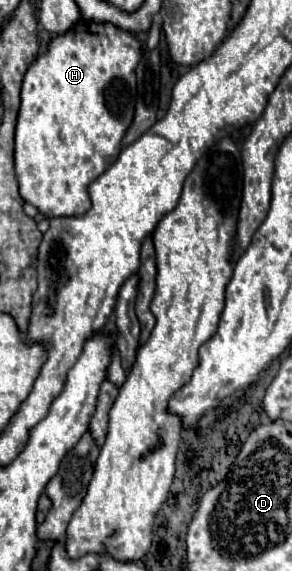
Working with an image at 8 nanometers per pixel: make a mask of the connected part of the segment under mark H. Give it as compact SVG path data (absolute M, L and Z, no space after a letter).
M78 22L72 30L66 34L54 38L48 46L48 50L36 58L36 62L28 68L24 82L22 82L22 104L20 104L20 114L18 114L18 126L16 126L16 178L20 184L20 196L24 202L32 204L38 208L40 214L46 218L62 218L62 216L82 216L90 210L90 196L88 188L90 184L118 158L122 150L122 138L126 130L132 124L134 118L134 100L136 100L136 66L140 60L140 42L124 30L118 30L112 24L96 24L96 22Z

